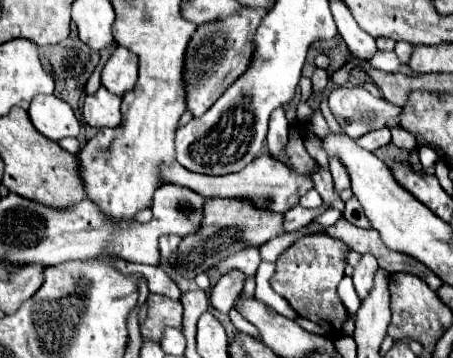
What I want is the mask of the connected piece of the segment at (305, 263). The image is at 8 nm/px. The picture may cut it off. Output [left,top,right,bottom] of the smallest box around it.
[271,235,347,339]

